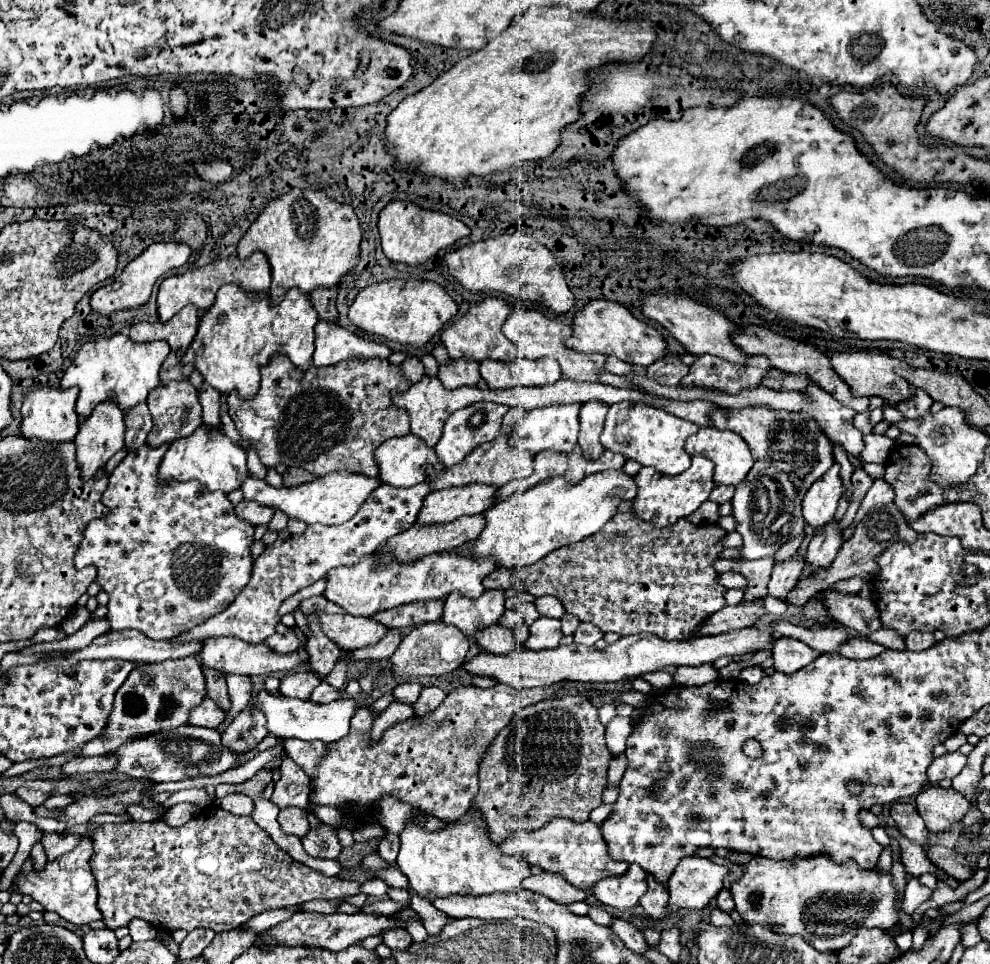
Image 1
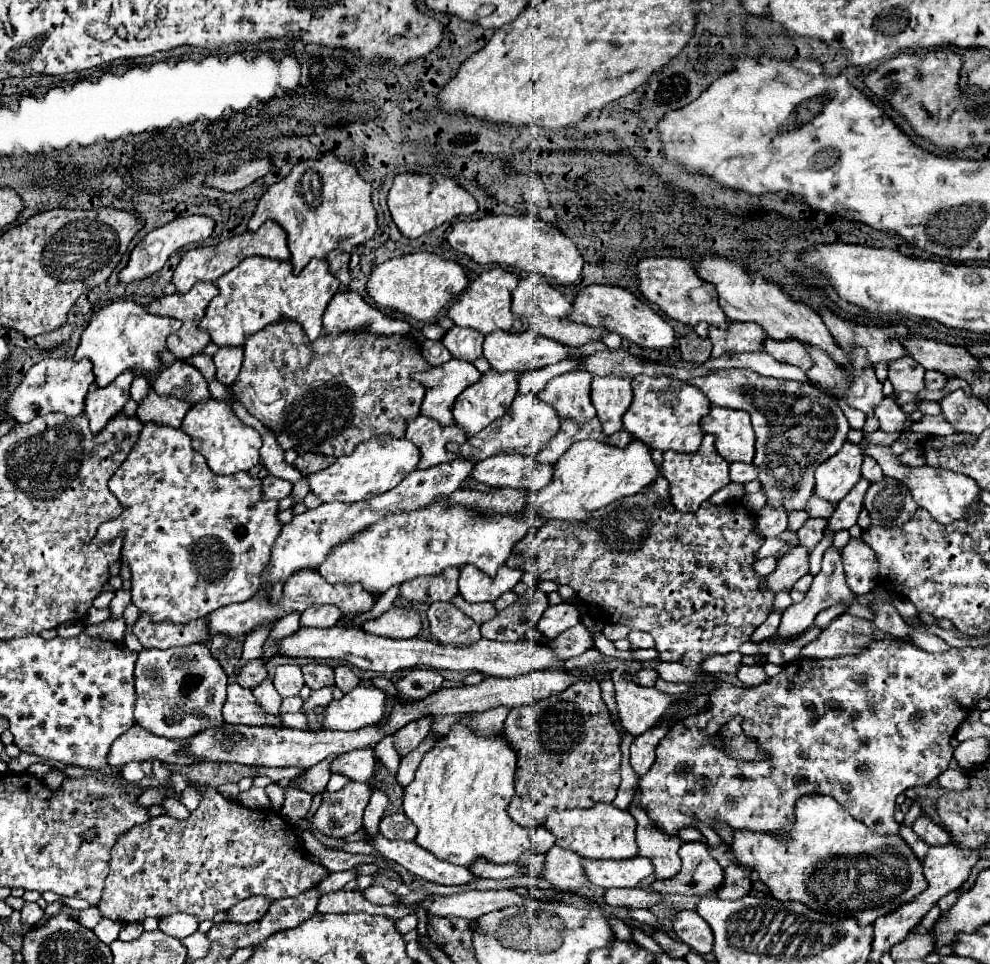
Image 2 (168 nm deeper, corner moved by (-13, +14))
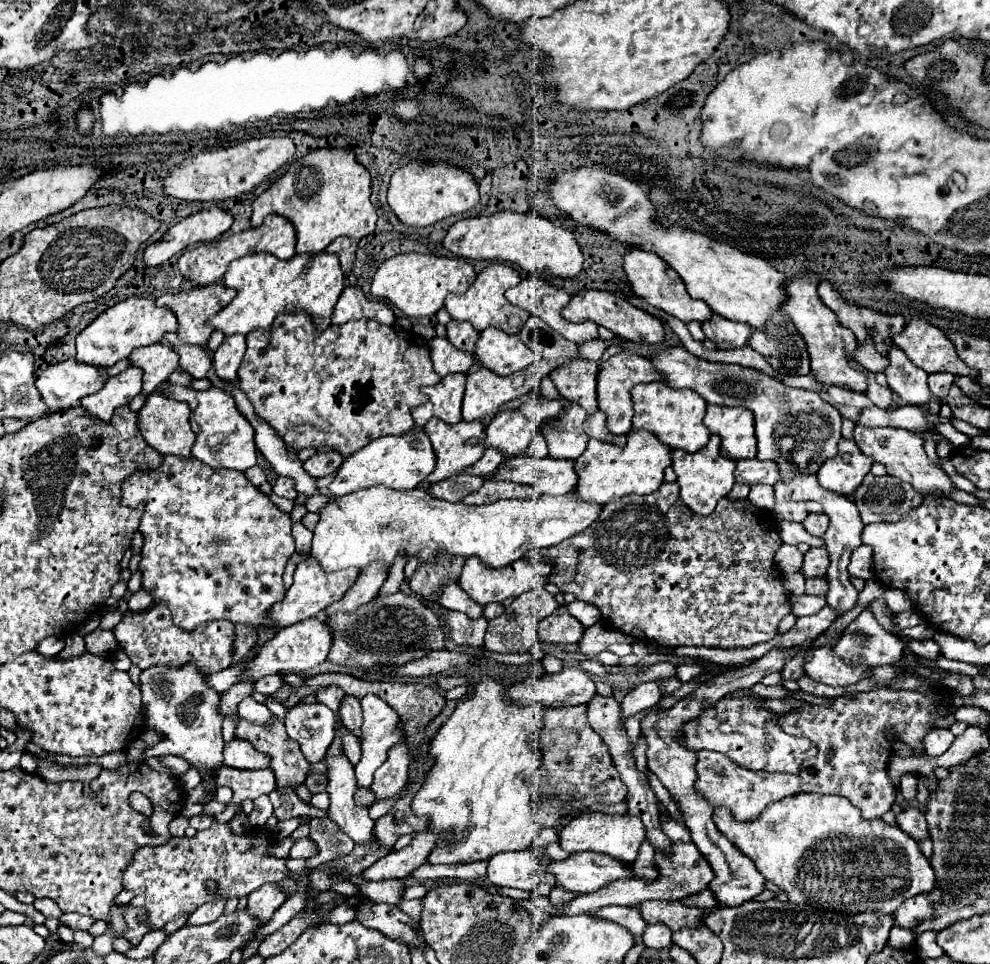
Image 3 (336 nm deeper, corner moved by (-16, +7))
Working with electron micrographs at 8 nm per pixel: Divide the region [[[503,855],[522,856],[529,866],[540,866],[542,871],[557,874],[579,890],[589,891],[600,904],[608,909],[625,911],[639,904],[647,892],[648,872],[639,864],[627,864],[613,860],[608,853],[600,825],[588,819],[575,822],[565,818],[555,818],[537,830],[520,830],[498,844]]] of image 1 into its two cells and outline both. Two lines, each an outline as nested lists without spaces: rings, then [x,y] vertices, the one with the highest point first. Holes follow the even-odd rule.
[[[555,818],[540,829],[514,832],[498,844],[498,849],[503,855],[522,856],[529,862],[529,866],[540,866],[542,871],[560,875],[576,889],[589,892],[600,880],[622,876],[629,868],[627,863],[610,857],[600,825],[589,819],[578,823],[570,819]]]
[[[629,864],[624,875],[600,880],[590,893],[608,909],[625,911],[637,906],[647,892],[648,875],[639,864]]]

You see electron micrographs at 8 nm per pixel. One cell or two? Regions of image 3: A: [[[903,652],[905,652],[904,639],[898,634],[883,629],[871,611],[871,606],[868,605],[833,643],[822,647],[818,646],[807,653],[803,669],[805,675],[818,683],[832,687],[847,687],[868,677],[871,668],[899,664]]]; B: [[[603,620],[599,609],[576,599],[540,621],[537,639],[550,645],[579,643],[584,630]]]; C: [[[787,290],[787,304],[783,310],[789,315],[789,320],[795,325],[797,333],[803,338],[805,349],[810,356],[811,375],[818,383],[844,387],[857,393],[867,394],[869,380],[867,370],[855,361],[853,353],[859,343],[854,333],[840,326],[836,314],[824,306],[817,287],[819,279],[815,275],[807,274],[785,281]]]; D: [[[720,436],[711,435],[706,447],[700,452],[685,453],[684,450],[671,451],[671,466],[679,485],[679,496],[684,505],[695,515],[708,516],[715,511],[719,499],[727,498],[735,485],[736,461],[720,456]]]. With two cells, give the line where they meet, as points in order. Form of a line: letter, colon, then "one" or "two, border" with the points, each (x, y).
A: two, border (833, 643), (830, 648), (831, 652), (846, 664), (862, 665), (870, 668)
B: two, border (565, 606), (575, 617), (585, 628)
C: one
D: one

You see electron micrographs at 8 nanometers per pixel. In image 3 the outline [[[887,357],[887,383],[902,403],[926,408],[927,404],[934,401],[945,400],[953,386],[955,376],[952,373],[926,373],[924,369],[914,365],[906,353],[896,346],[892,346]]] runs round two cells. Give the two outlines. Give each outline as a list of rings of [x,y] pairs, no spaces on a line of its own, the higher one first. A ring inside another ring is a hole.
[[[892,346],[887,357],[889,359],[885,371],[887,383],[902,403],[926,408],[927,404],[932,404],[934,401],[942,402],[929,390],[927,381],[929,373],[914,365],[902,349]]]
[[[948,372],[929,374],[927,379],[929,390],[933,396],[944,401],[953,386],[954,378],[955,376]]]

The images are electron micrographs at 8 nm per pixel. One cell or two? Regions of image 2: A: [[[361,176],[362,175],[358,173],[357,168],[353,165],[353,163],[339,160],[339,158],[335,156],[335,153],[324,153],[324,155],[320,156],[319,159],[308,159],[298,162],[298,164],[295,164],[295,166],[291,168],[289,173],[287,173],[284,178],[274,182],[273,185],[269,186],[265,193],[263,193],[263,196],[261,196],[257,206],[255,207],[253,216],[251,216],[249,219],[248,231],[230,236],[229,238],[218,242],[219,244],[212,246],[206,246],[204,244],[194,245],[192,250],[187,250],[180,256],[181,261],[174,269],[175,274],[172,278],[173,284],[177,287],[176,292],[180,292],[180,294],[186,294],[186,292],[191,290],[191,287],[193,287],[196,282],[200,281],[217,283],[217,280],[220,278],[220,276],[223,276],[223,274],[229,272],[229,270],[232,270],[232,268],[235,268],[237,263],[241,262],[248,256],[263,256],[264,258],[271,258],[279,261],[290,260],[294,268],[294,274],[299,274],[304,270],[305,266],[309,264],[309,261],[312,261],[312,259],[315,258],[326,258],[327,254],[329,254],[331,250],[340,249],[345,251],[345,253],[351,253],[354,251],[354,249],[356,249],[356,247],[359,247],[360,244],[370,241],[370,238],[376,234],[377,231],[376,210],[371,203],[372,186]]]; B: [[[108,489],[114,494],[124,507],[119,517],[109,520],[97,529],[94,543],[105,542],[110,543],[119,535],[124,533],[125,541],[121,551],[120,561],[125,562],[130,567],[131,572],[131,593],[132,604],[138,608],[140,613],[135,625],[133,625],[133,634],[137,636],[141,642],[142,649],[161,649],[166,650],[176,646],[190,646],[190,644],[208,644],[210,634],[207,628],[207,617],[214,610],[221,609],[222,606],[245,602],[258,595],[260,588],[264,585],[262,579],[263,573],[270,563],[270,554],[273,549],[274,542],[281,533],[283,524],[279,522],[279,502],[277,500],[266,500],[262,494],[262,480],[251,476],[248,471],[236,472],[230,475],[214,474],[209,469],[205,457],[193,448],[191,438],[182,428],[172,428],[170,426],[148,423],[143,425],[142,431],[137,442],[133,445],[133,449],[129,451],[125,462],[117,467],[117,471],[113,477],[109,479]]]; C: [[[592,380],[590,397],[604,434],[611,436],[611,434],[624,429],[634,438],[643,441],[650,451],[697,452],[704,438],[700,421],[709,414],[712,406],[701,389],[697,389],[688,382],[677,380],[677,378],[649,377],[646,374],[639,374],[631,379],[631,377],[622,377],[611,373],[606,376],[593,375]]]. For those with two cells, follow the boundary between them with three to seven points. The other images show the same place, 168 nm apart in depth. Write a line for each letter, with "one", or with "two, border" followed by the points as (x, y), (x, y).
A: two, border (248, 231), (255, 230), (266, 219), (273, 219), (286, 234), (290, 259)
B: two, border (140, 614), (146, 613), (155, 621), (177, 623), (206, 618)
C: two, border (632, 379), (630, 381), (631, 401), (621, 418), (623, 428)

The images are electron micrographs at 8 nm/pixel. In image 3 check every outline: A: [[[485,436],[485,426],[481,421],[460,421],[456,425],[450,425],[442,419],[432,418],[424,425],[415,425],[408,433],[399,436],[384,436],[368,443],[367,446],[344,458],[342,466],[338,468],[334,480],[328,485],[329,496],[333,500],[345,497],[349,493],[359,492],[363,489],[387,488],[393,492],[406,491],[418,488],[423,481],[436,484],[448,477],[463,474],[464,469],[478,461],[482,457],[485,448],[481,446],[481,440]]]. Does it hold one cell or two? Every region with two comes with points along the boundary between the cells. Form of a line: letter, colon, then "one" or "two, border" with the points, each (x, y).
A: two, border (423, 427), (423, 432), (429, 439), (435, 455), (435, 464), (425, 477), (426, 479)

